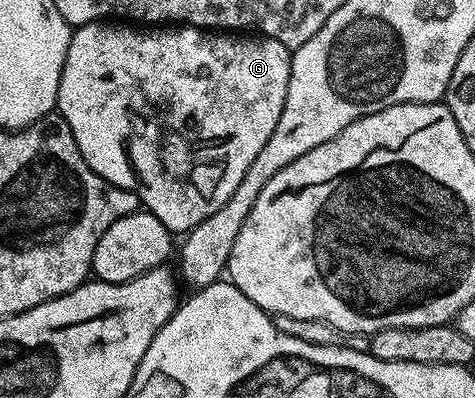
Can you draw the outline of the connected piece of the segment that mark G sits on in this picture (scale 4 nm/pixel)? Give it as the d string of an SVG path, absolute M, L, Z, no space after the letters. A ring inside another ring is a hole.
M102 20L76 27L69 35L69 47L59 80L56 109L61 117L67 120L75 136L75 144L79 144L79 152L83 160L87 160L91 169L100 178L119 188L134 190L140 205L150 214L154 214L170 232L193 230L203 220L207 220L207 216L219 212L219 208L223 208L227 200L231 200L235 188L239 188L239 180L243 180L243 172L251 168L251 160L255 160L255 156L259 156L259 152L263 149L263 144L271 140L271 132L275 132L275 124L279 124L279 116L283 112L289 83L290 47L274 38L264 36L236 38L233 34L236 33L214 32L209 28L184 24L165 24L160 28L138 28L133 24L118 24L113 20Z

